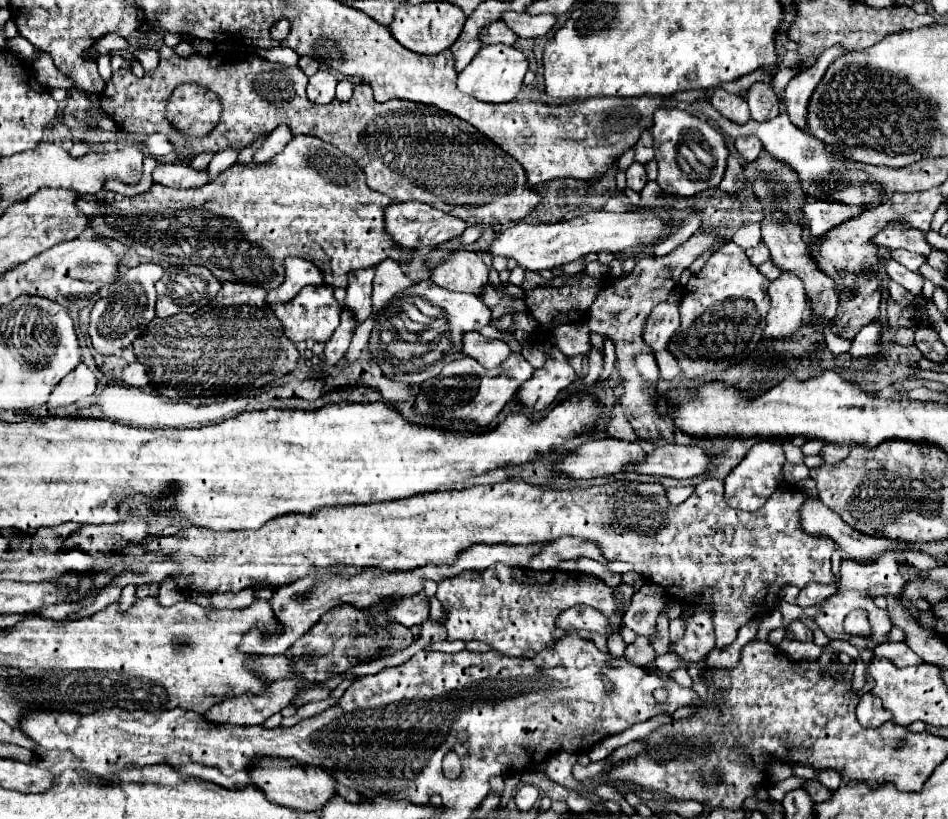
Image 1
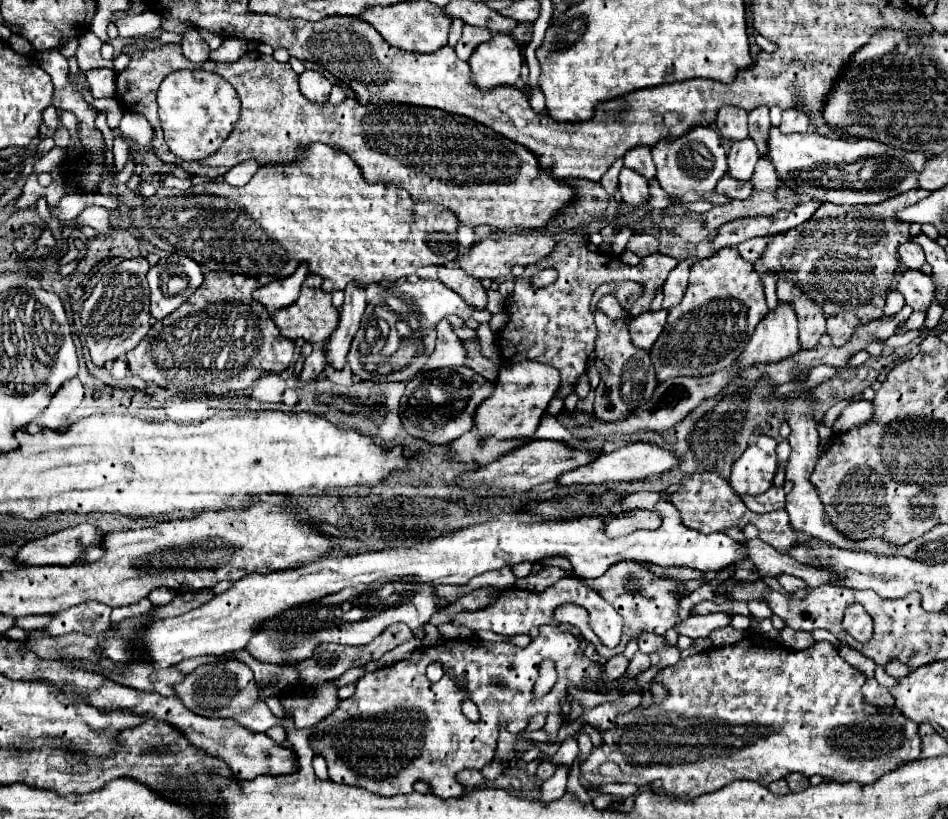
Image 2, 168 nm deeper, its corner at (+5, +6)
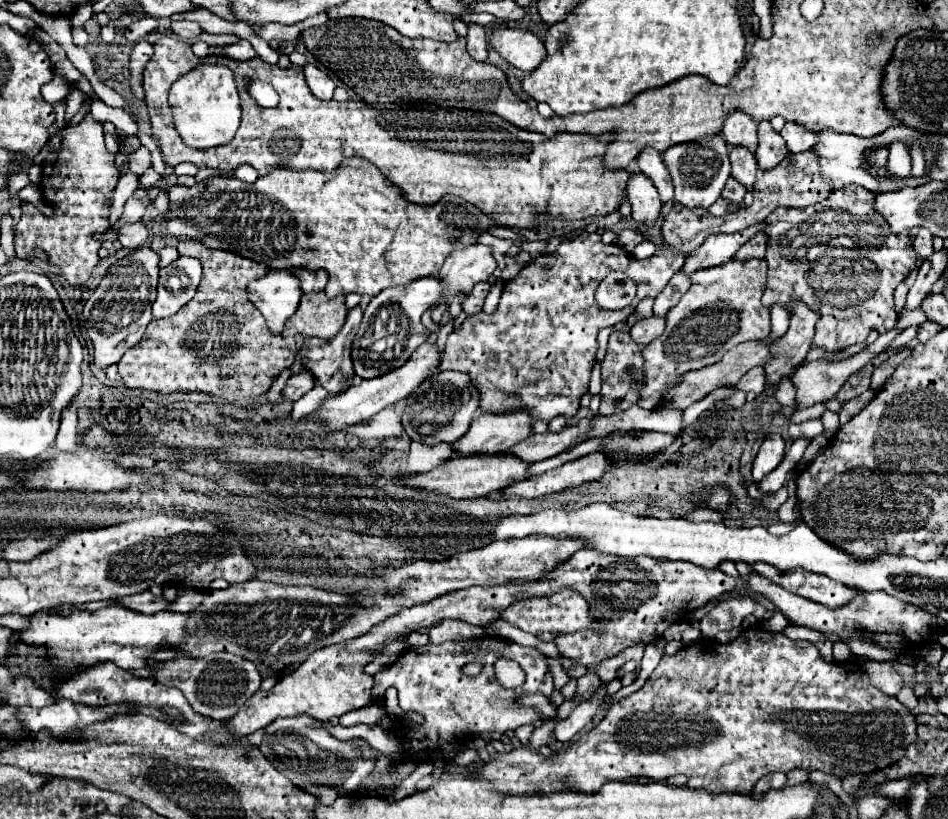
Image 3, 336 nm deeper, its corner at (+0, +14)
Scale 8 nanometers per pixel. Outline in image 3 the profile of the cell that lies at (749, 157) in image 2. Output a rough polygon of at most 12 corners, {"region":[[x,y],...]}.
{"region":[[733,148],[731,178],[753,188],[757,160],[747,148]]}

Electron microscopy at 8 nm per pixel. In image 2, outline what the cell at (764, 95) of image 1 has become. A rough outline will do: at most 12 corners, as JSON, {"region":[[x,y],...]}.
{"region":[[768,108],[750,112],[750,138],[766,156],[770,130]]}

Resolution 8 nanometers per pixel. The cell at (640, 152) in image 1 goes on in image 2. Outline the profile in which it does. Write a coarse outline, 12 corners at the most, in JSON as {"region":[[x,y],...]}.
{"region":[[650,148],[626,152],[624,166],[648,180],[656,176]]}

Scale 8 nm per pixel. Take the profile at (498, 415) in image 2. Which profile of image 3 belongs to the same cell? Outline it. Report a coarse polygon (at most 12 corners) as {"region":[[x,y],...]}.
{"region":[[529,412],[473,418],[457,456],[501,454],[531,434]]}

